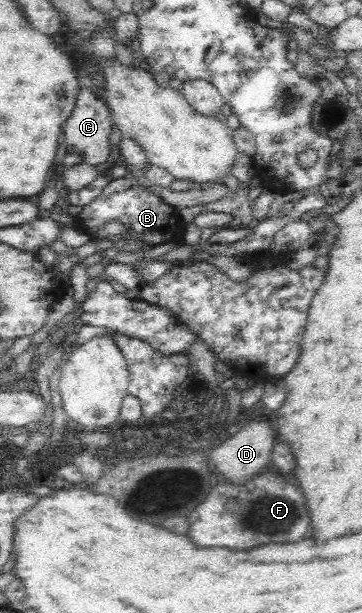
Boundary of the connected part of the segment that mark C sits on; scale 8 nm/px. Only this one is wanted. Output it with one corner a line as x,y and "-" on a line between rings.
84,84
78,94
72,114
68,116
68,120
64,124
64,136
61,141
61,145
64,146
63,150
80,155
83,163
88,166
97,167
110,158
109,139
113,132
113,126
107,104
95,95
88,85

